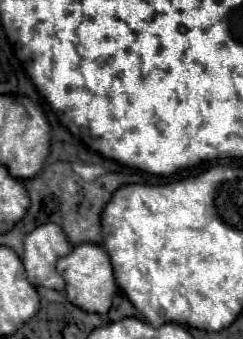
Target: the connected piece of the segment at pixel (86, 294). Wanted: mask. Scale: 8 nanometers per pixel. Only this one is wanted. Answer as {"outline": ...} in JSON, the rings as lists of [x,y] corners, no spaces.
{"outline":[[[83,243],[77,245],[69,255],[57,261],[57,271],[65,279],[65,293],[67,299],[83,311],[105,315],[111,309],[113,295],[117,293],[117,283],[113,277],[113,267],[109,263],[109,255],[101,245]]]}

